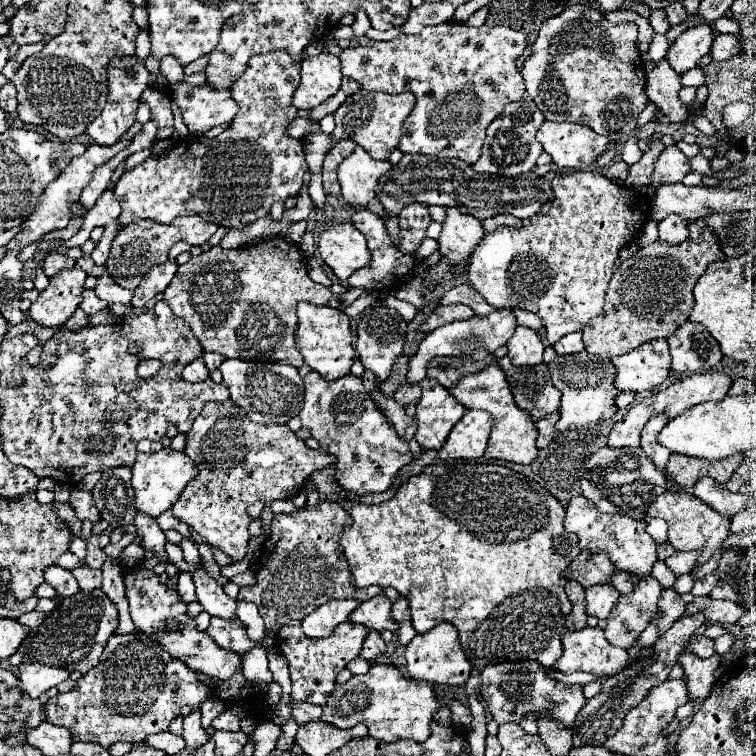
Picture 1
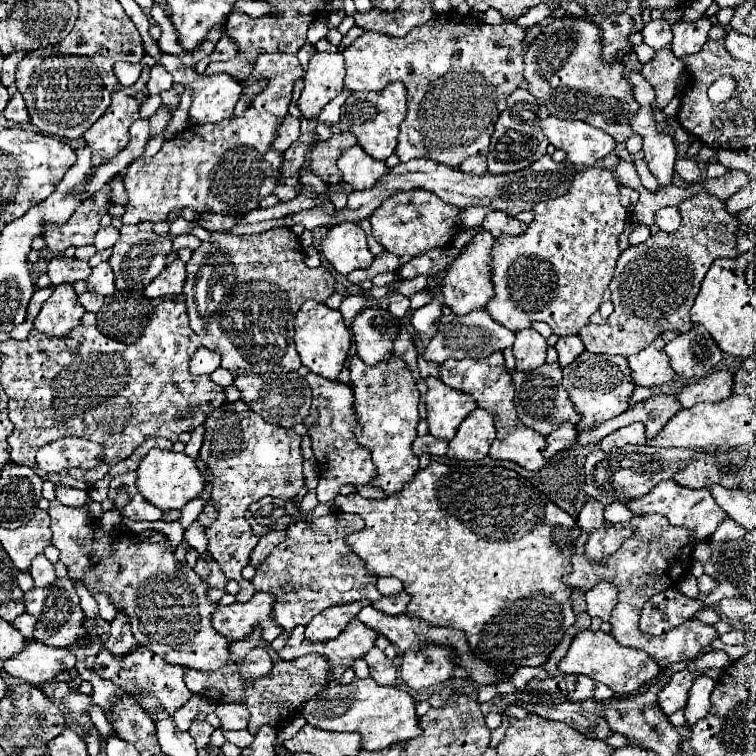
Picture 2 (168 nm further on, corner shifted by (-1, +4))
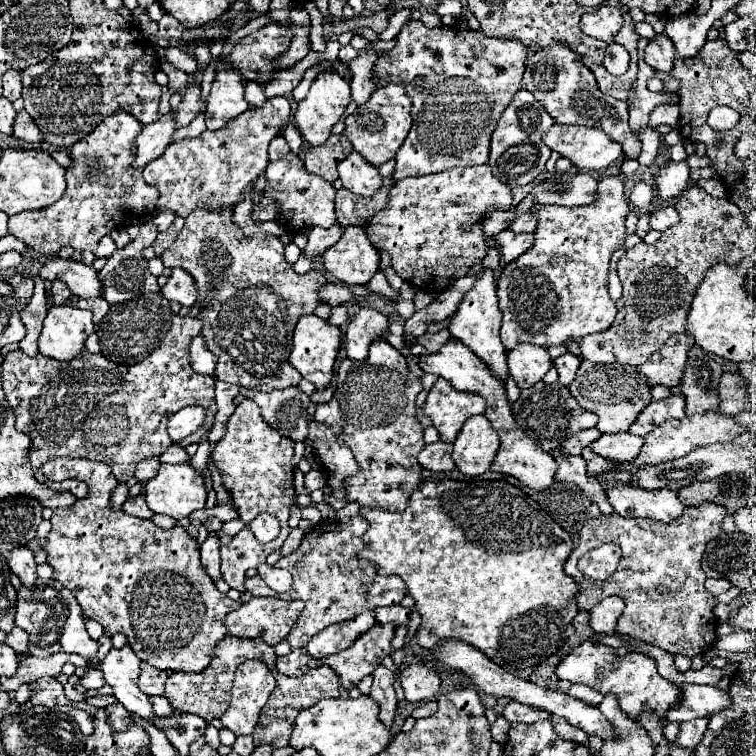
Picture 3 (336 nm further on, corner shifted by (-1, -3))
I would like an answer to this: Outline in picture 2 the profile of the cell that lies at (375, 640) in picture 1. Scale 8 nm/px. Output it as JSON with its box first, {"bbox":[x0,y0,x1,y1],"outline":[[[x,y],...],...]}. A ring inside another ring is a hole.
{"bbox":[365,647,397,685],"outline":[[[373,647],[371,651],[365,653],[365,663],[369,665],[371,677],[381,683],[381,685],[393,685],[395,683],[395,675],[397,675],[397,667],[393,661],[389,661],[385,657],[385,653],[379,647]]]}

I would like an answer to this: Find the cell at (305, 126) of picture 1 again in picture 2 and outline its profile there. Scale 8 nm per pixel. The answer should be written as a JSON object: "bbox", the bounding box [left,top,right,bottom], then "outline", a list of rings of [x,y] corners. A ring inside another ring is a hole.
{"bbox":[275,115,299,153],"outline":[[[287,115],[285,121],[283,121],[281,127],[279,127],[277,137],[275,137],[275,147],[277,147],[277,151],[283,153],[293,141],[297,141],[297,137],[299,137],[299,119],[295,119],[293,115]]]}

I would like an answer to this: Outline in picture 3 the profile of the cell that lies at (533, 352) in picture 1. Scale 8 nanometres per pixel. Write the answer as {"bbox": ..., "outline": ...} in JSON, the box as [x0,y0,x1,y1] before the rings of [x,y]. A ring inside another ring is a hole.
{"bbox":[507,344,553,388],"outline":[[[519,344],[513,352],[507,354],[509,374],[517,382],[517,386],[531,388],[535,382],[539,382],[551,368],[553,360],[549,352],[541,346],[533,344]]]}

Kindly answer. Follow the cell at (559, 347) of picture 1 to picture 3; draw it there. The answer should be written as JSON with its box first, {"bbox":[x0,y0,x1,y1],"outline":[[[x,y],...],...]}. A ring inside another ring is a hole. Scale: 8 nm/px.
{"bbox":[553,352,581,386],"outline":[[[567,352],[567,354],[559,356],[553,364],[555,364],[557,372],[559,372],[559,382],[561,382],[563,386],[569,386],[569,384],[573,382],[573,378],[575,378],[575,372],[577,372],[581,360],[579,360],[577,356],[573,356],[571,352]]]}

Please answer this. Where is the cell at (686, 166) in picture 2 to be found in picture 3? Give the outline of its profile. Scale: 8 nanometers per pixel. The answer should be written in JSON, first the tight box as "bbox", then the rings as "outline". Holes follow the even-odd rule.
{"bbox":[579,184,755,364],"outline":[[[697,184],[689,186],[677,200],[679,222],[663,232],[655,244],[637,244],[617,262],[617,274],[623,284],[625,320],[605,330],[605,336],[589,334],[579,346],[589,362],[603,364],[645,364],[673,334],[685,332],[687,312],[697,284],[705,272],[717,264],[737,264],[755,250],[755,232],[745,224],[739,208],[727,198],[713,198]]]}

